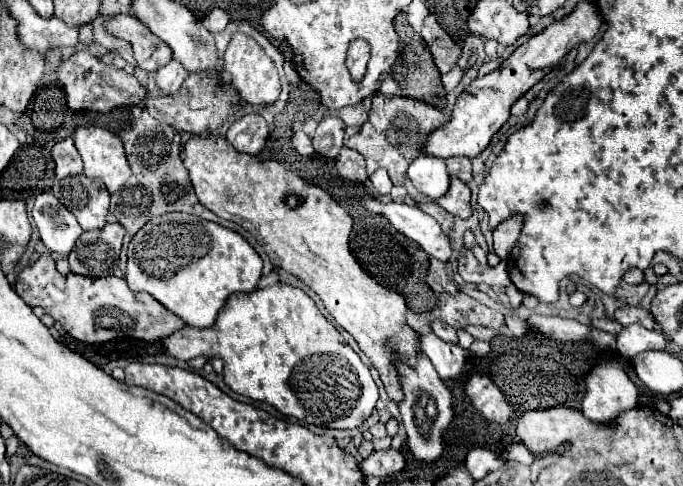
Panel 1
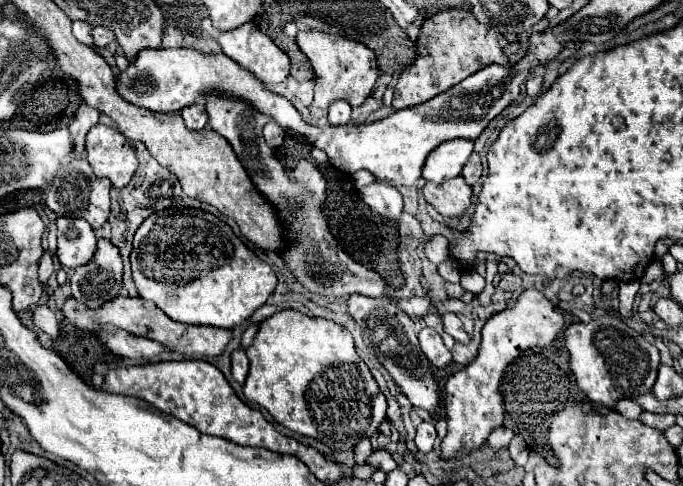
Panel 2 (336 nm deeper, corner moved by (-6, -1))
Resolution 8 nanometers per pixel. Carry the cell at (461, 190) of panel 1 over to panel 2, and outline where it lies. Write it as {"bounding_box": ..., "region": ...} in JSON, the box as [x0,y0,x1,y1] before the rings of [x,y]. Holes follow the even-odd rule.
{"bounding_box":[423,176,471,218],"region":[[[461,176],[441,184],[425,182],[423,196],[425,196],[425,202],[431,204],[437,212],[451,218],[465,212],[471,204],[471,188]]]}

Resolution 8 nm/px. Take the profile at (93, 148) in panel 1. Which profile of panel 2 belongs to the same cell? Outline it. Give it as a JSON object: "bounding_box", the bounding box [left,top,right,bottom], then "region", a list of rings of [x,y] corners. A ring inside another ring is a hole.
{"bounding_box":[85,124,137,188],"region":[[[95,124],[85,140],[87,162],[97,178],[109,178],[115,188],[123,188],[137,170],[133,146],[117,128]]]}

